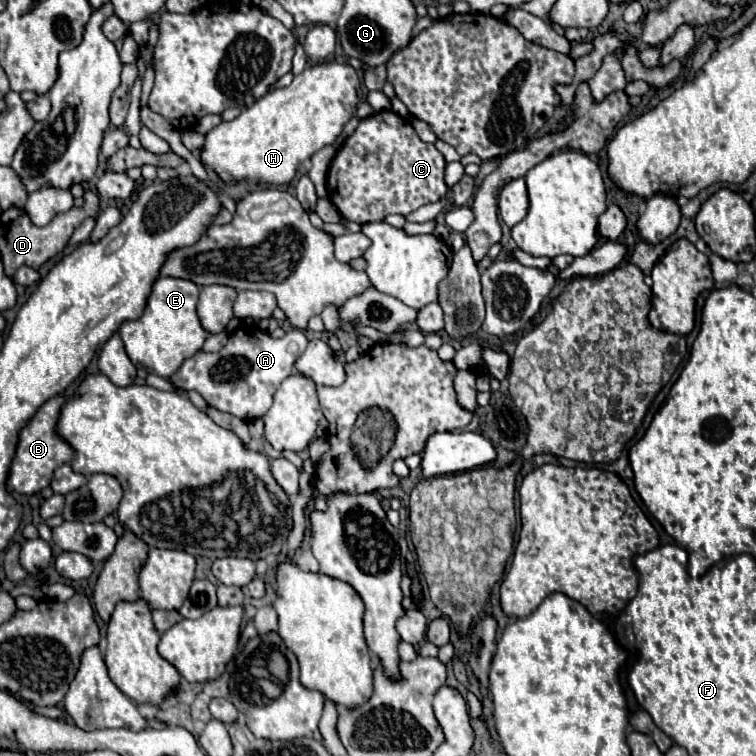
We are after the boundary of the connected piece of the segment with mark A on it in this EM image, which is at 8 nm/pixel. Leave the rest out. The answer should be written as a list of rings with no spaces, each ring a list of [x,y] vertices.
[[[236,328],[220,352],[196,352],[172,376],[172,382],[186,390],[196,390],[208,406],[238,416],[244,422],[262,418],[272,406],[272,394],[292,374],[292,364],[304,352],[308,340],[302,330],[288,330],[284,338],[272,338],[260,328]]]

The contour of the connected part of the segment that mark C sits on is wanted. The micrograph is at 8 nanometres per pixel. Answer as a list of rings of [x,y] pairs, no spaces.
[[[384,110],[364,118],[354,130],[354,134],[346,138],[346,142],[330,162],[326,190],[328,190],[330,202],[338,208],[342,218],[350,222],[358,222],[358,224],[378,222],[378,220],[384,220],[388,214],[408,216],[416,208],[436,202],[446,194],[444,166],[446,166],[444,156],[436,150],[434,144],[422,142],[414,132],[414,128],[410,126],[410,122],[402,120],[402,116],[398,116],[392,110]]]

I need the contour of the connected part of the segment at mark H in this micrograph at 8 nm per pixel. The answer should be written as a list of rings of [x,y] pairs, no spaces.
[[[328,62],[308,66],[302,74],[294,76],[288,88],[268,92],[232,122],[222,122],[210,130],[200,150],[200,160],[226,184],[244,180],[274,186],[290,184],[304,160],[336,140],[342,126],[354,116],[358,102],[360,78],[350,64]]]

